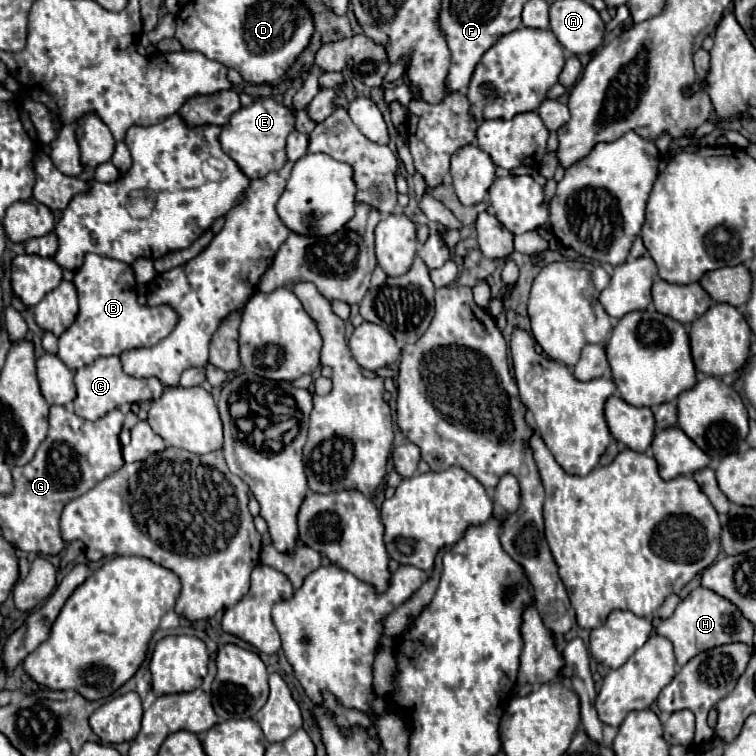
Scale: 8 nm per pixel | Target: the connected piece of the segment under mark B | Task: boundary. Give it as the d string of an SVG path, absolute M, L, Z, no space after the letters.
M86 254L82 266L72 278L78 290L80 310L74 324L58 338L58 358L70 368L78 370L92 364L100 356L120 356L132 348L156 346L178 324L178 312L164 304L162 308L140 306L136 300L136 280L128 264L100 254Z

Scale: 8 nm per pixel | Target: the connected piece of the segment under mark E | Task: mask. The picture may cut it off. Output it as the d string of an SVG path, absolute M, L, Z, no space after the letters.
M256 98L248 108L240 108L232 114L230 122L222 126L220 144L222 150L240 166L240 170L250 178L266 176L268 172L278 172L286 164L286 138L294 130L294 116L290 110L272 98Z

